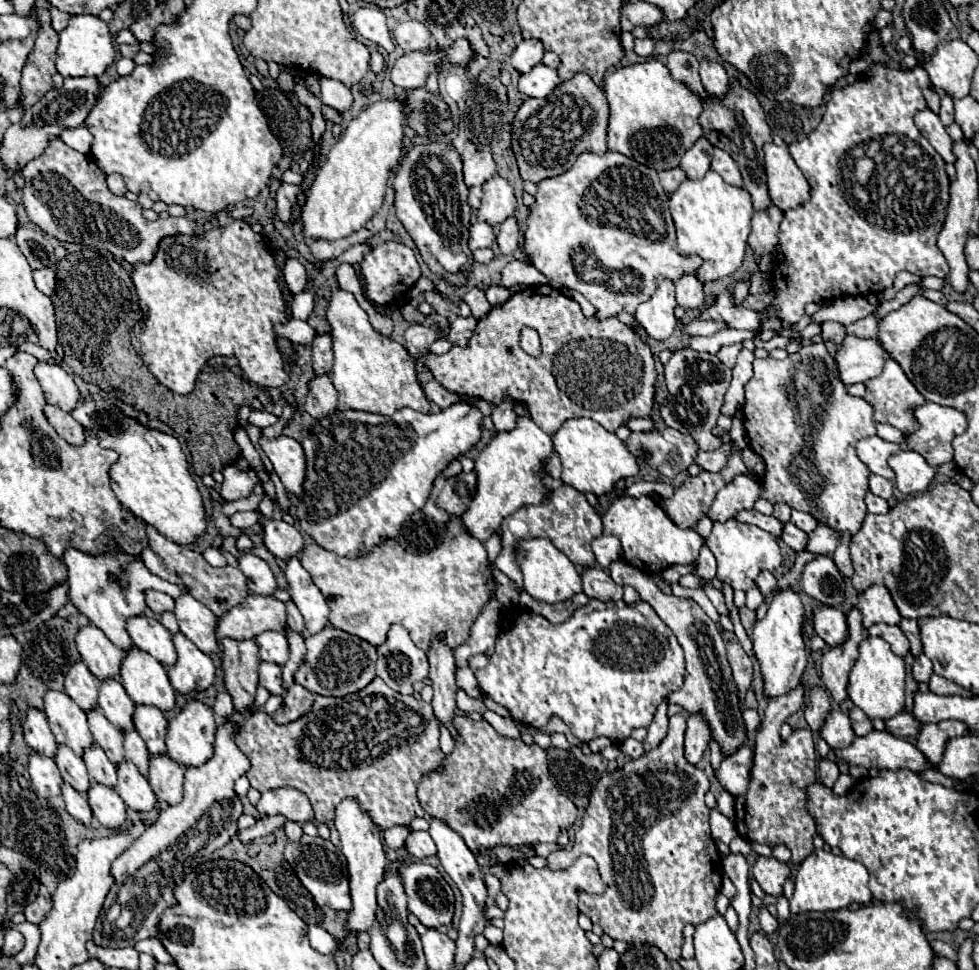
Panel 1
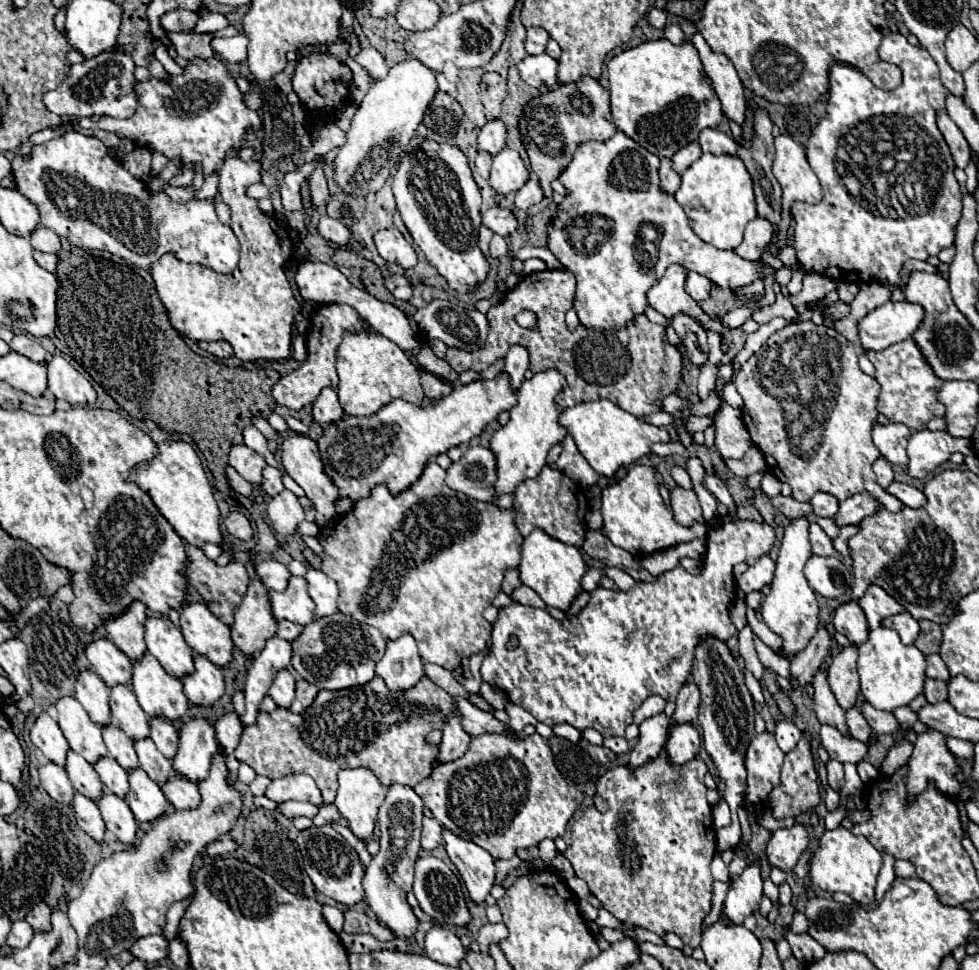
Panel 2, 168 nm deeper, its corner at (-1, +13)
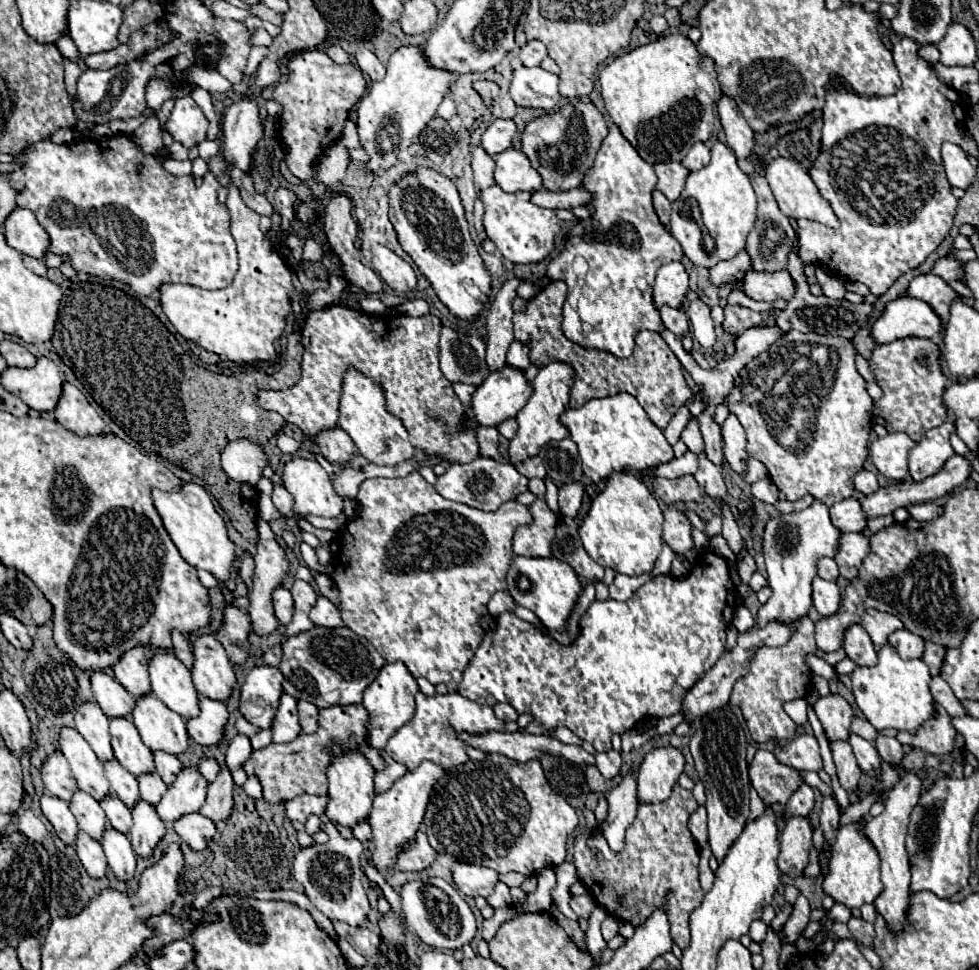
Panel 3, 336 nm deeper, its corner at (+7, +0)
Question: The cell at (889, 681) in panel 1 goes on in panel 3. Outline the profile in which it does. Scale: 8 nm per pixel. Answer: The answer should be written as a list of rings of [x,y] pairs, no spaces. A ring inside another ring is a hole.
[[[893,646],[879,648],[879,664],[873,668],[859,666],[851,674],[853,682],[853,694],[857,700],[857,706],[863,710],[867,720],[883,730],[883,728],[895,728],[895,730],[907,730],[909,734],[915,734],[927,720],[935,716],[935,700],[929,690],[931,674],[923,660],[903,660]]]

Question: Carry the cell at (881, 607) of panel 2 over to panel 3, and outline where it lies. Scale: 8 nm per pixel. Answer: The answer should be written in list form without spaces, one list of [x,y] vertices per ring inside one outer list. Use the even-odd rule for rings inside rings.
[[[869,608],[869,610],[865,612],[865,618],[863,618],[861,626],[869,632],[873,644],[875,644],[877,648],[881,648],[881,646],[887,644],[889,634],[893,634],[893,632],[899,630],[899,628],[903,628],[903,622],[901,622],[897,616],[889,614],[889,612],[879,612],[879,610],[875,610],[875,608]]]

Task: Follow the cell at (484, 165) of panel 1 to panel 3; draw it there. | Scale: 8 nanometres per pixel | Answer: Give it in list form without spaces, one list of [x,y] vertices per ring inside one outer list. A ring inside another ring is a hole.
[[[497,118],[483,134],[481,138],[481,146],[489,152],[489,154],[499,154],[507,148],[511,148],[513,136],[517,132],[517,126],[513,120],[509,118]]]

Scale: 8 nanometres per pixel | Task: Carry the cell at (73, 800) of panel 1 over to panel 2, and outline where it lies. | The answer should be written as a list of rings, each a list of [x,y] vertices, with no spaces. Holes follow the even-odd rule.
[[[75,793],[73,795],[73,809],[75,809],[77,825],[81,829],[85,829],[85,833],[89,833],[95,841],[103,841],[105,839],[105,823],[101,819],[97,803],[81,793]]]

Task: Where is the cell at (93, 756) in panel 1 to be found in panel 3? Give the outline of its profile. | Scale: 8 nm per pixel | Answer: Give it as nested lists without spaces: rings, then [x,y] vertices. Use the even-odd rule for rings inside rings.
[[[117,796],[105,798],[105,802],[101,802],[101,808],[105,810],[111,828],[115,828],[117,832],[121,832],[125,836],[131,832],[131,826],[133,826],[131,810]]]

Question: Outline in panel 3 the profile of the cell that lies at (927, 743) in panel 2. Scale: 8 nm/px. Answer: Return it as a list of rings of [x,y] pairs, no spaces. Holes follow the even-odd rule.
[[[907,774],[893,786],[893,790],[885,802],[883,814],[869,818],[869,822],[867,822],[867,838],[875,844],[879,856],[881,856],[881,882],[885,886],[883,892],[873,900],[873,906],[875,906],[875,912],[883,916],[883,920],[891,932],[901,932],[907,922],[911,874],[909,874],[909,858],[905,854],[905,830],[909,824],[909,810],[913,810],[921,792],[923,792],[921,780],[915,774]]]

